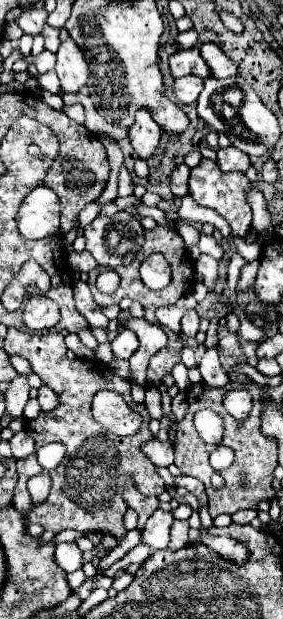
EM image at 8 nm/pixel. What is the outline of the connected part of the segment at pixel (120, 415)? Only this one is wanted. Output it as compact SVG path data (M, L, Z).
M101 390L93 398L93 418L117 436L131 436L141 426L141 414L135 412L121 394Z

